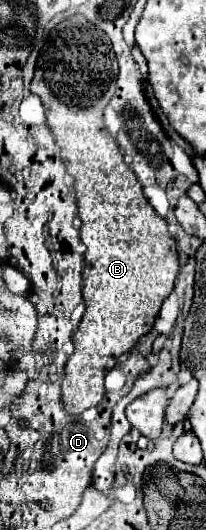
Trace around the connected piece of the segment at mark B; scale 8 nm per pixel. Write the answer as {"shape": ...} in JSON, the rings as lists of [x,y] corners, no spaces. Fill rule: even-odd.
{"shape":[[[71,16],[71,42],[61,42],[61,44],[53,44],[53,46],[47,46],[47,50],[41,50],[39,52],[39,58],[37,58],[37,68],[35,68],[35,80],[31,82],[31,92],[37,94],[43,102],[43,108],[45,108],[45,116],[47,116],[47,124],[51,126],[53,130],[53,136],[57,138],[57,144],[61,148],[61,160],[65,162],[67,166],[67,172],[73,176],[73,186],[77,190],[77,208],[79,208],[79,218],[81,218],[81,242],[85,244],[85,268],[83,268],[83,302],[85,302],[85,314],[83,314],[83,320],[79,324],[79,328],[75,330],[73,334],[73,354],[67,358],[67,366],[65,366],[65,376],[63,376],[63,384],[61,384],[61,390],[63,390],[63,404],[65,404],[65,410],[73,416],[79,416],[81,412],[85,412],[87,408],[93,408],[97,406],[101,400],[103,400],[103,394],[105,394],[105,386],[103,386],[103,378],[105,374],[117,364],[117,358],[125,352],[129,352],[137,340],[147,334],[151,328],[153,328],[153,322],[159,314],[159,308],[161,304],[165,302],[165,298],[173,292],[173,282],[177,278],[177,272],[179,272],[179,260],[177,260],[177,244],[175,244],[175,238],[171,236],[171,232],[167,230],[167,222],[153,210],[153,206],[149,204],[149,200],[145,198],[137,178],[135,178],[135,172],[129,168],[129,164],[125,164],[123,160],[123,154],[119,152],[119,146],[115,142],[115,138],[107,132],[105,128],[105,122],[103,122],[103,110],[107,106],[107,102],[111,100],[113,92],[115,92],[115,80],[117,80],[117,60],[115,60],[115,52],[111,50],[111,42],[89,42],[89,22],[91,26],[99,28],[103,32],[103,28],[99,24],[95,24],[93,20],[87,20],[85,16]]]}

